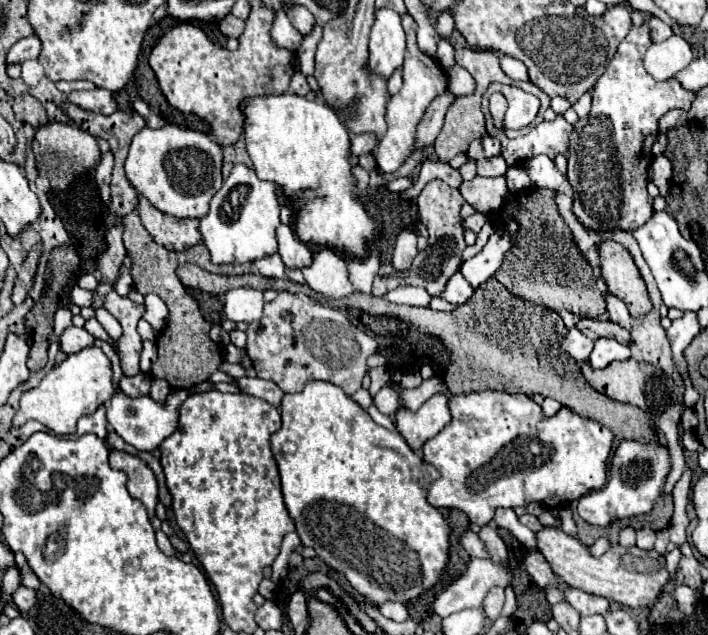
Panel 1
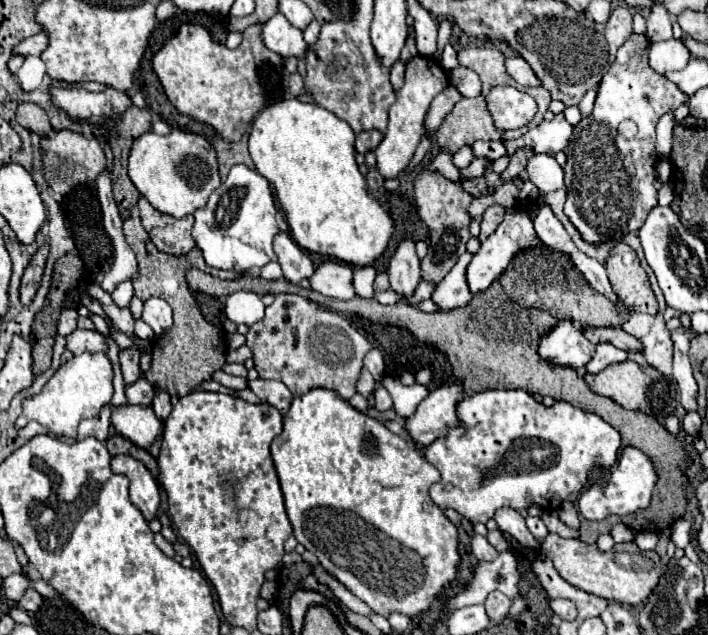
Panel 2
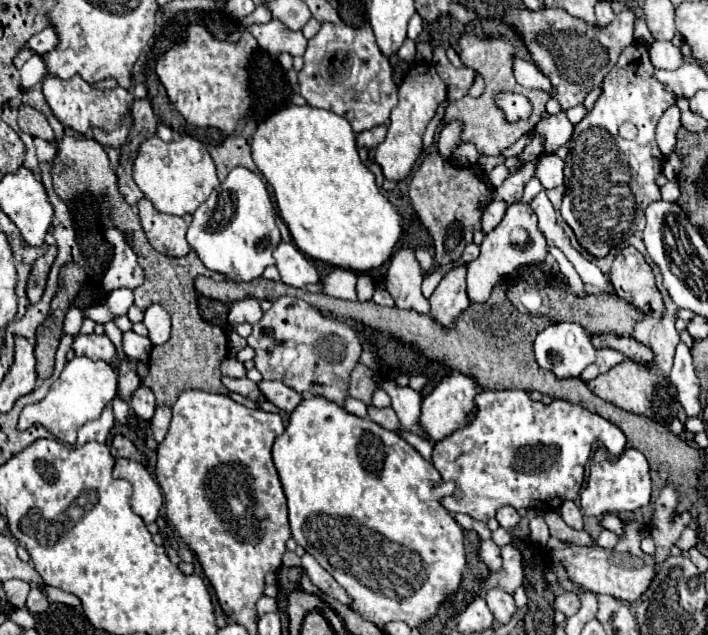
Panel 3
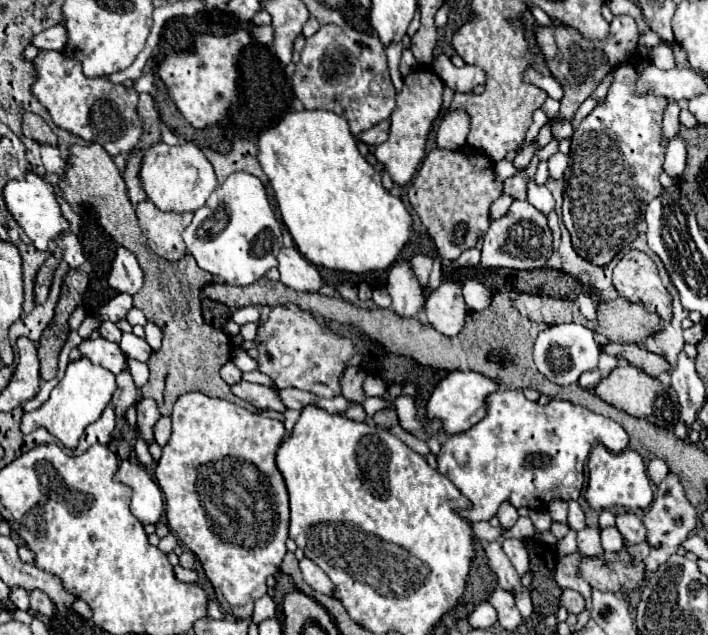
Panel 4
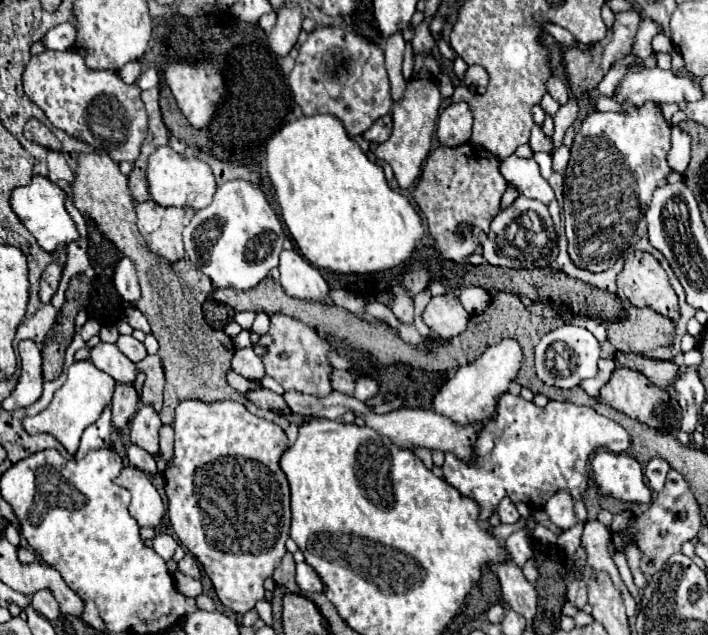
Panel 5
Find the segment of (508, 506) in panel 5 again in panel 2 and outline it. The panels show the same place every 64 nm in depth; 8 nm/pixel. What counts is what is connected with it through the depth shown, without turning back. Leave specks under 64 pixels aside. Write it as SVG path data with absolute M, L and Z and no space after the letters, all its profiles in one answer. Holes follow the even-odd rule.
M500 508L494 516L496 524L500 530L504 530L506 534L514 536L520 544L526 544L526 546L538 546L538 542L534 540L534 536L530 534L530 530L526 528L526 522L524 518L514 510L514 508Z

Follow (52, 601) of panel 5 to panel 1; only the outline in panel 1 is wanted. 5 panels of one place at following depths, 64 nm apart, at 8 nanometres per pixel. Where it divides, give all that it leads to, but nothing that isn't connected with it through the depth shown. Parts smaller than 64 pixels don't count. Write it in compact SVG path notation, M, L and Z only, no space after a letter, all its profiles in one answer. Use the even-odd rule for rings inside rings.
M20 586L20 588L12 594L12 600L14 600L14 604L16 604L22 612L28 612L28 610L36 604L36 592L34 592L32 588Z

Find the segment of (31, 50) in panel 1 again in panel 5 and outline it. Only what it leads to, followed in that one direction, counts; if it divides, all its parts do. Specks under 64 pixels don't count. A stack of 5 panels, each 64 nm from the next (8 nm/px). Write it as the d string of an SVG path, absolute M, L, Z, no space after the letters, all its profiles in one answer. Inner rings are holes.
M66 22L66 24L60 24L60 26L52 28L44 36L42 42L50 50L68 50L68 48L72 48L74 40L76 40L76 28L74 28L74 24Z

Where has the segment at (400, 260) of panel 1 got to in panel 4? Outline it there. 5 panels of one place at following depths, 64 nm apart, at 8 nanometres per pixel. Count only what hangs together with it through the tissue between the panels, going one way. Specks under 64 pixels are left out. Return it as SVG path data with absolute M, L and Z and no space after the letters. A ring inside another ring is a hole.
M398 262L390 268L388 292L392 296L390 310L402 318L414 318L424 306L422 288L410 268L410 262Z

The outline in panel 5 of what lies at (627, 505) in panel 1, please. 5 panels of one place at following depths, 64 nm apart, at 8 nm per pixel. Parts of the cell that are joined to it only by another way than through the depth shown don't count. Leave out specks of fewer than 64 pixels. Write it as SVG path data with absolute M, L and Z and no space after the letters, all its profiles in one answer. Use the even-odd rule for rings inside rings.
M602 450L592 458L592 470L594 470L594 478L596 478L602 494L610 494L618 500L636 502L636 504L650 502L650 490L644 484L644 474L642 474L642 468L636 462L636 458L632 458L628 454L612 454L612 452Z

